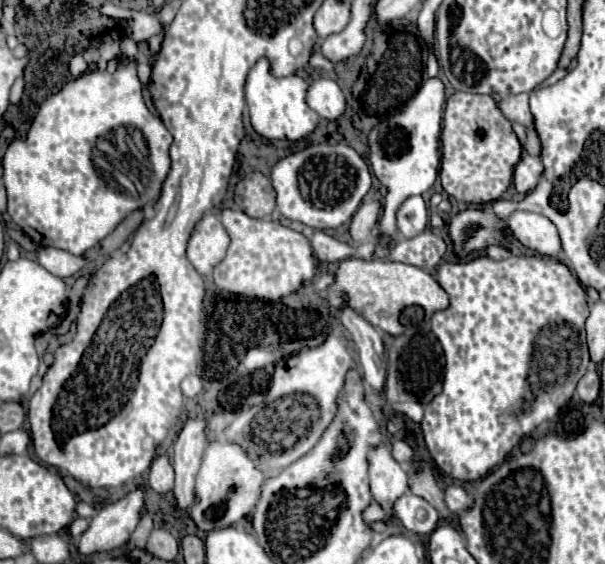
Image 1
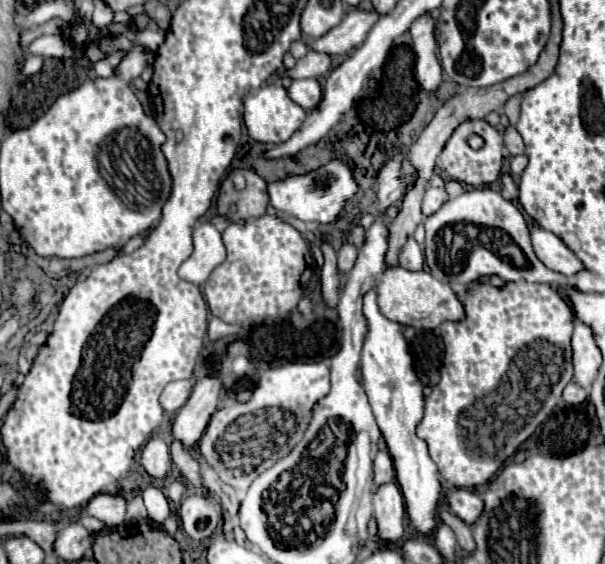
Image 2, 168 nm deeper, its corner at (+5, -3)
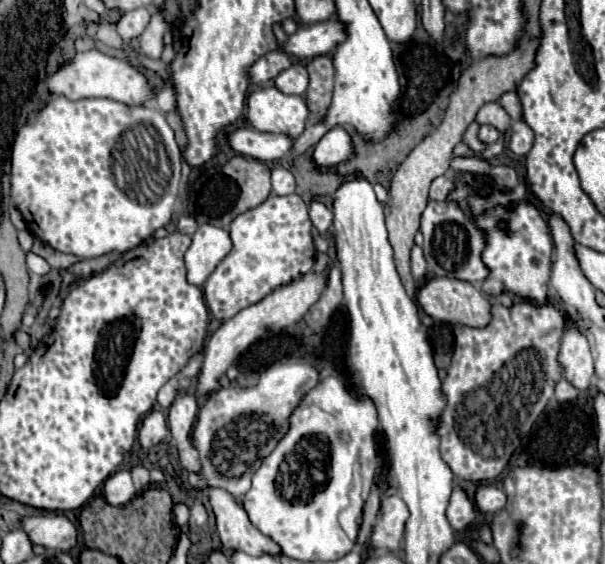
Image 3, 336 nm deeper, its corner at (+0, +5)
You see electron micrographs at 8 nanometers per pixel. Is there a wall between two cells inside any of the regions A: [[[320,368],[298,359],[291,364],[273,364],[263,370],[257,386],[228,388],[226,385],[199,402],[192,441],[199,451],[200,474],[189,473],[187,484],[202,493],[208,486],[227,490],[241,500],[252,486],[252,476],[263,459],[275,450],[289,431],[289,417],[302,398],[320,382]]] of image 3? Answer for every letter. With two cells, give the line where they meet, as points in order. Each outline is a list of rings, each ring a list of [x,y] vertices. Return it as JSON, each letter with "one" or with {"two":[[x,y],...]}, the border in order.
{"A":"one"}

